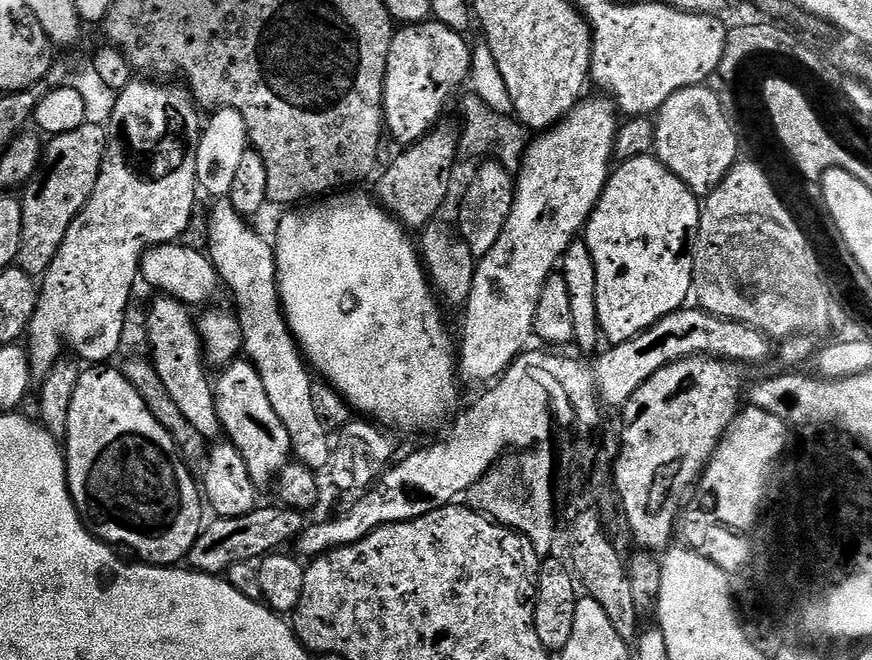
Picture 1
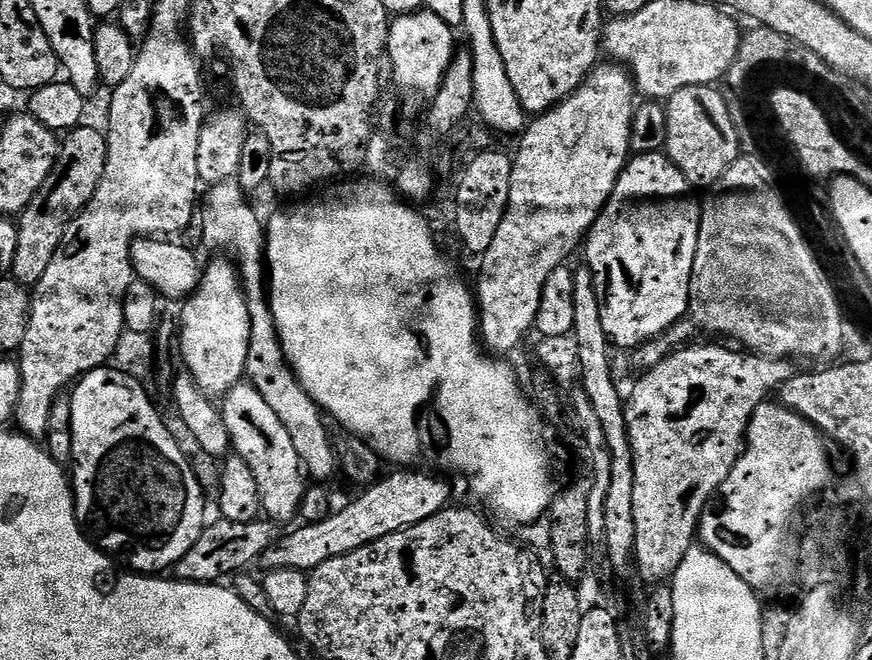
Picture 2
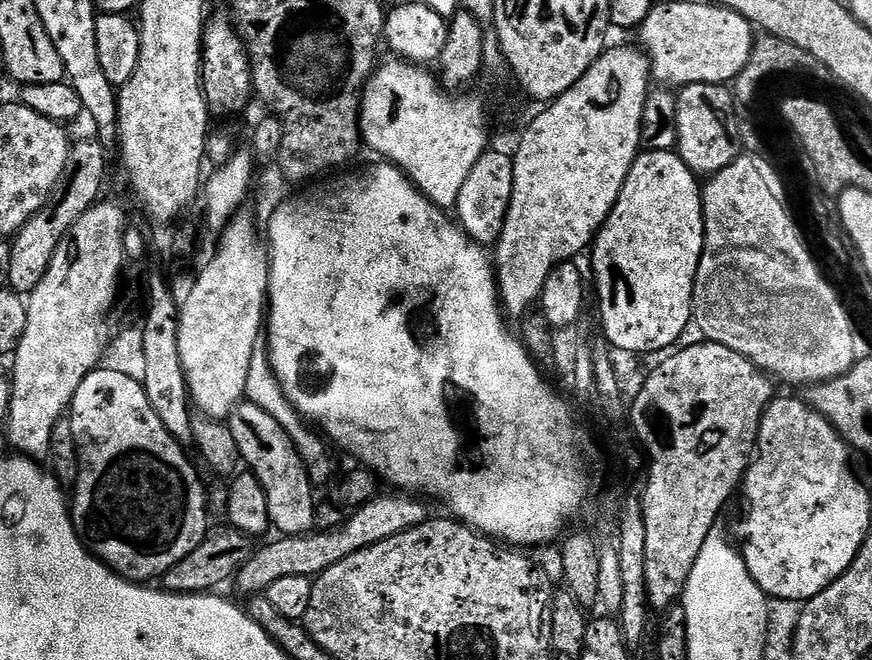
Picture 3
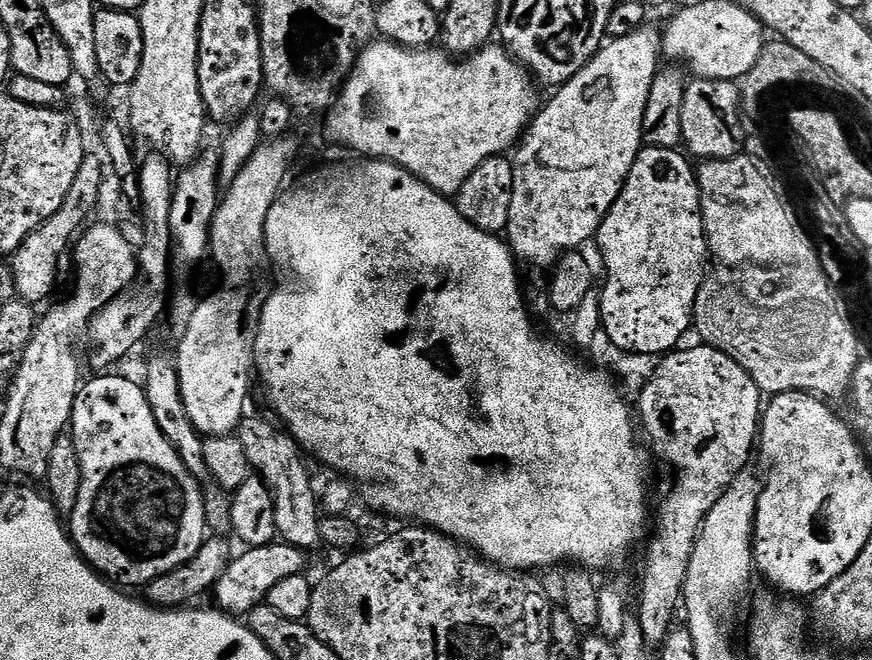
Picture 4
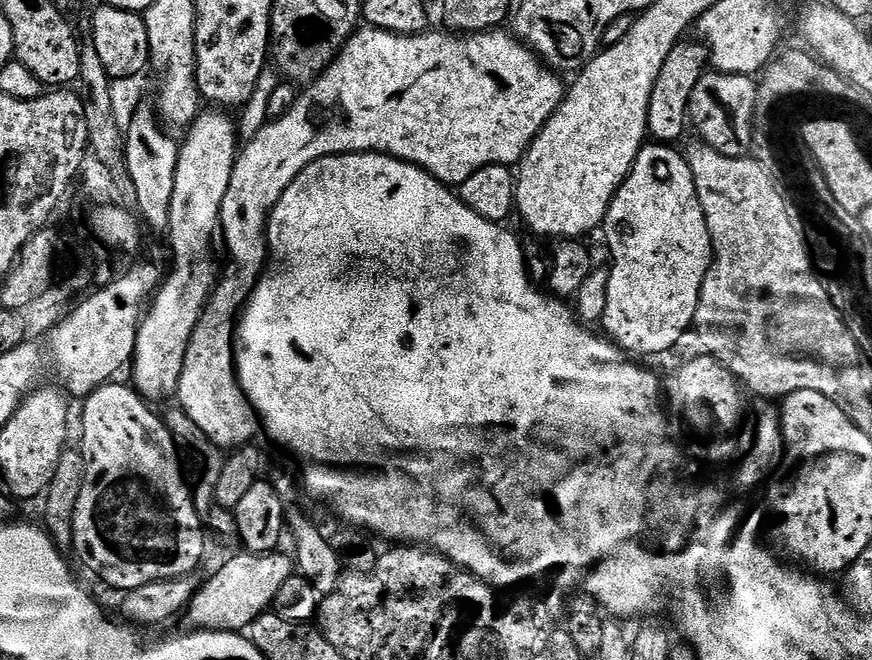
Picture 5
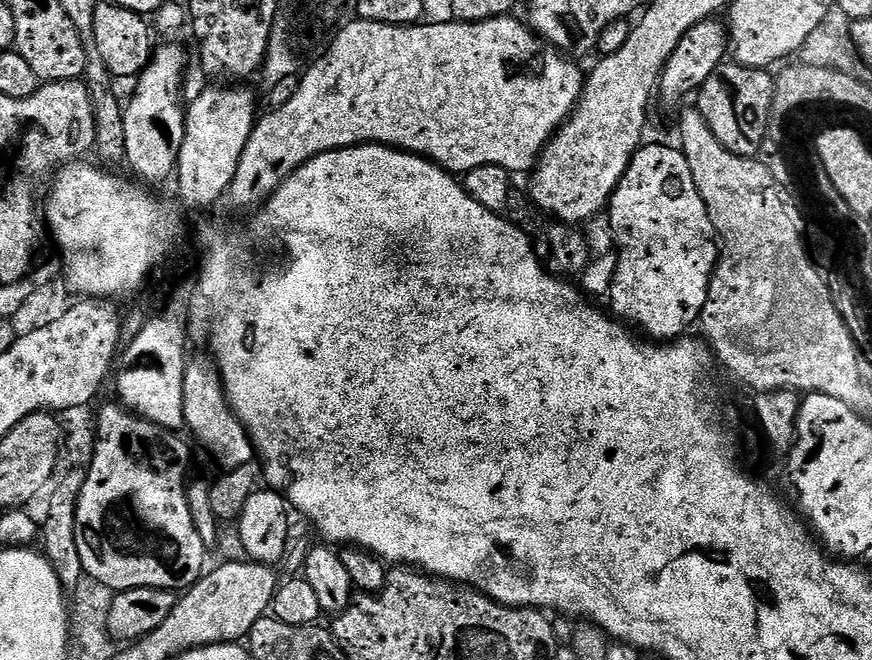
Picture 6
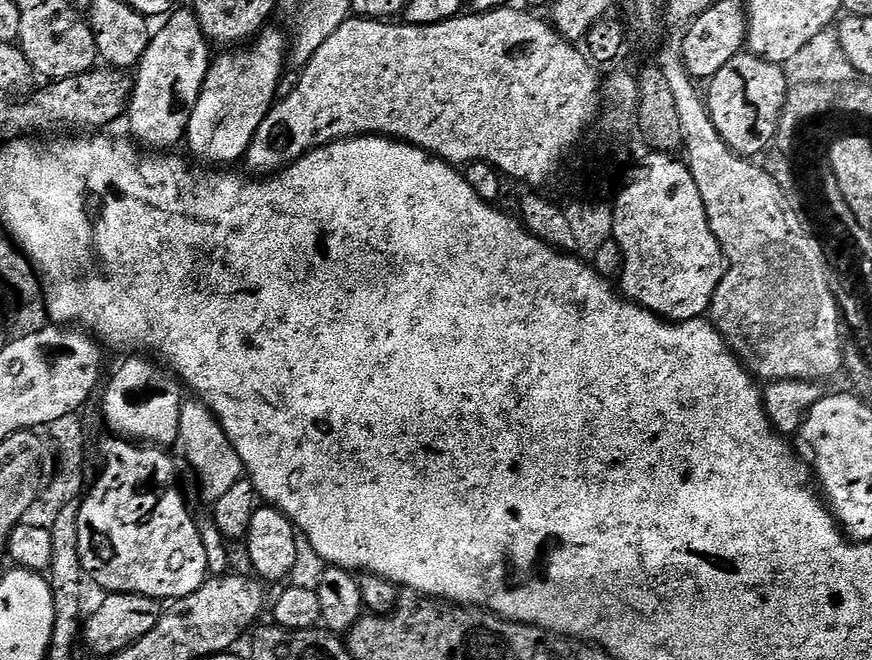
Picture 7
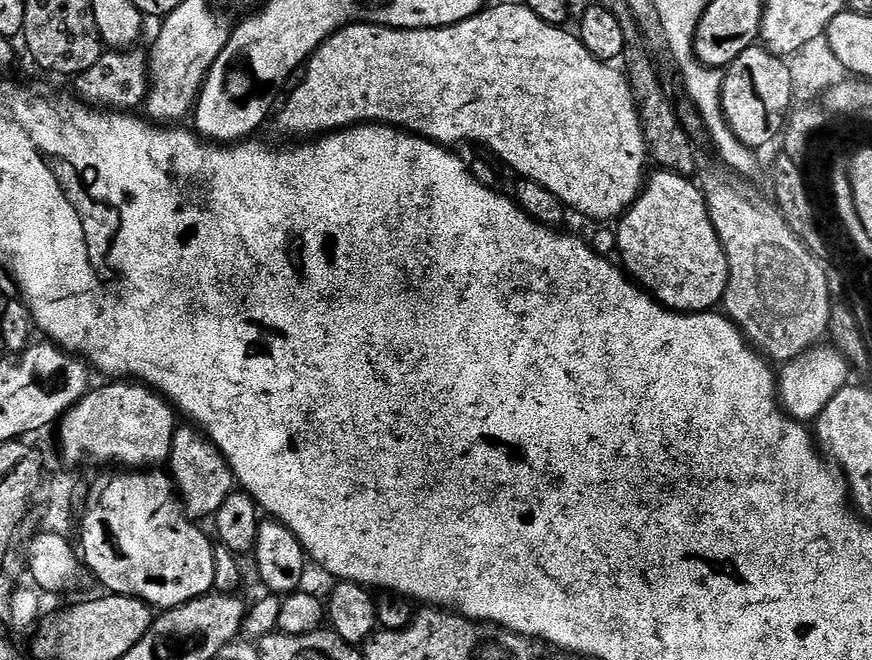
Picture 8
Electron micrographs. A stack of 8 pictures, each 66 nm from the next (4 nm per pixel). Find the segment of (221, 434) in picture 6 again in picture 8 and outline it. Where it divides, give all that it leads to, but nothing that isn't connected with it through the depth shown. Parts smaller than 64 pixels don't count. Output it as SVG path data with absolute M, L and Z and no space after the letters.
M177 427L172 439L172 453L166 464L176 485L183 511L200 521L207 516L208 519L215 517L218 506L222 506L222 502L226 502L226 498L234 490L234 477L232 469L224 461L224 455L212 445L211 440L199 428L187 427Z

